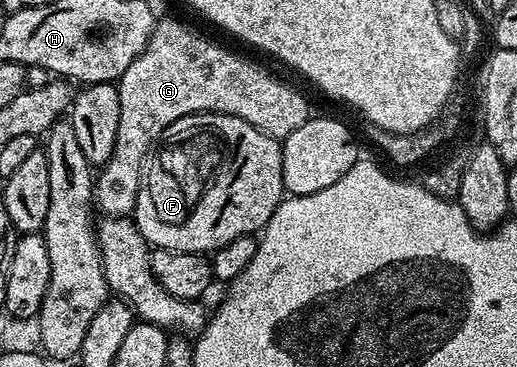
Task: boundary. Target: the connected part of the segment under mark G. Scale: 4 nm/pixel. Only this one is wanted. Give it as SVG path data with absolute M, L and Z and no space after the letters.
M158 20L153 26L153 34L147 47L123 71L116 82L119 95L119 131L115 135L115 147L111 151L111 159L100 166L95 177L95 205L106 217L129 217L137 206L137 192L141 182L141 165L145 154L153 146L161 132L171 123L189 117L193 113L222 113L243 119L243 123L251 123L259 131L269 137L283 139L295 131L295 127L303 127L303 123L311 116L309 101L297 89L292 89L285 81L272 77L261 65L200 37L193 29L188 29L181 21Z

